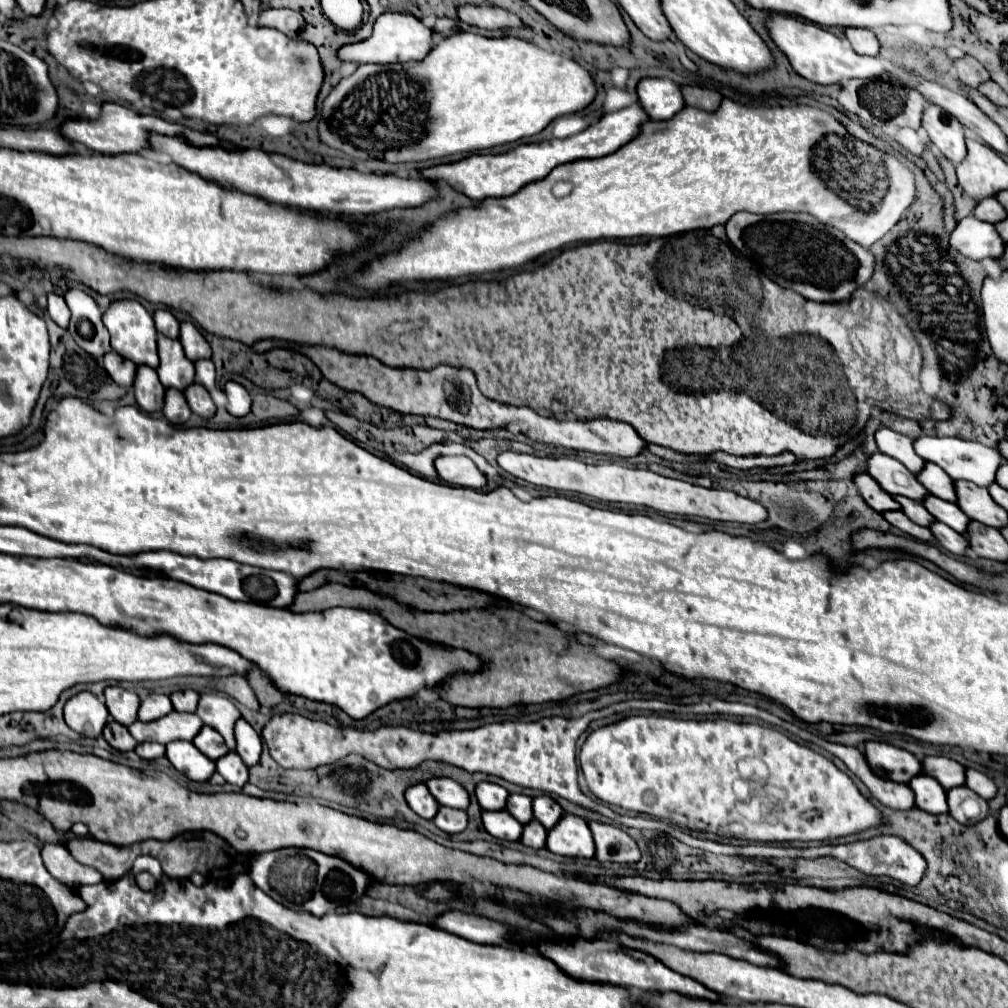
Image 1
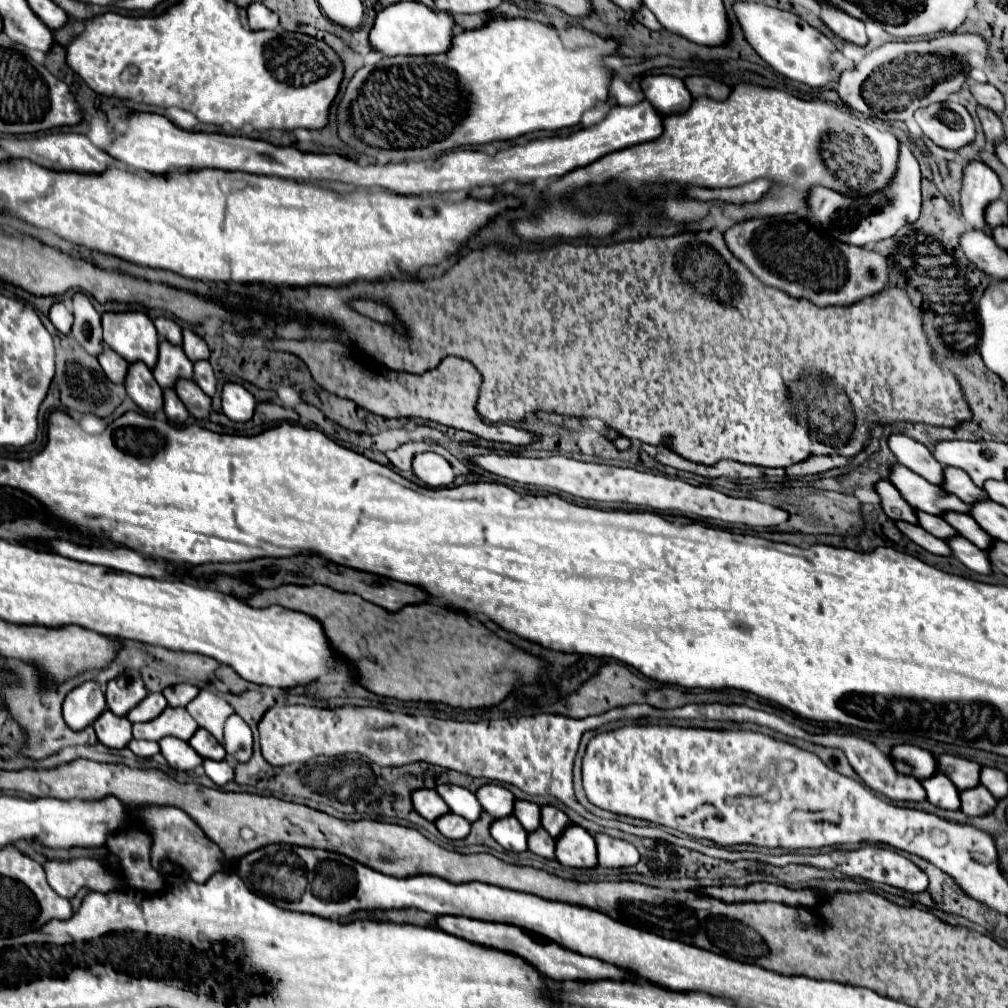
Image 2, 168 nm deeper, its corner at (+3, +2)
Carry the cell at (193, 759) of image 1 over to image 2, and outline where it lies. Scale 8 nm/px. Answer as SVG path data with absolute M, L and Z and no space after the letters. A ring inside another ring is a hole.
M166 736L158 744L160 744L160 754L166 758L166 762L170 764L170 768L192 770L192 768L196 768L196 766L202 764L202 756L196 754L190 748L190 744L184 742L184 740L176 740L174 736Z

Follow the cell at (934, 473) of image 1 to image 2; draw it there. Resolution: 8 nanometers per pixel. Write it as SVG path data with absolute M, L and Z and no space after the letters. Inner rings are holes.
M952 466L944 468L944 478L946 478L946 482L942 488L946 492L956 494L960 500L964 500L968 504L974 504L974 502L988 498L988 494L982 488L976 488L976 484L972 484L970 476L960 468L952 468Z

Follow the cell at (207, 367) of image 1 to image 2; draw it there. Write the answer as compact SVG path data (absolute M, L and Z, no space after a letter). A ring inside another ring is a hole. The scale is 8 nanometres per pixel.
M206 360L194 362L194 376L192 376L192 380L194 380L208 396L214 396L214 392L216 392L216 376L214 376L214 370L212 370L210 362L206 362Z

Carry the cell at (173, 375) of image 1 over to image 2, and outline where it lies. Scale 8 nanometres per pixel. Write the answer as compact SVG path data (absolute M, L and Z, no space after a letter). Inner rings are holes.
M160 342L158 364L152 368L152 374L160 388L174 388L176 380L192 378L192 362L184 356L182 346Z

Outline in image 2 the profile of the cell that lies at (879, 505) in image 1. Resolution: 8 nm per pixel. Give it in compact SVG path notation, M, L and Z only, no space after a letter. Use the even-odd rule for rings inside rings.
M888 480L878 482L876 484L876 492L882 498L884 512L892 520L904 520L904 522L910 522L910 524L918 524L916 522L916 510L906 500L902 500L900 492L896 492L896 486L892 482L888 482Z

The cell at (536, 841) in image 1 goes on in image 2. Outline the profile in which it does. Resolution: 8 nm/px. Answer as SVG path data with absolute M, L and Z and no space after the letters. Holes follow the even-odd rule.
M538 828L536 832L528 834L528 850L532 850L534 854L554 860L556 858L554 848L556 848L556 840L552 836L548 836L548 832L544 828Z

